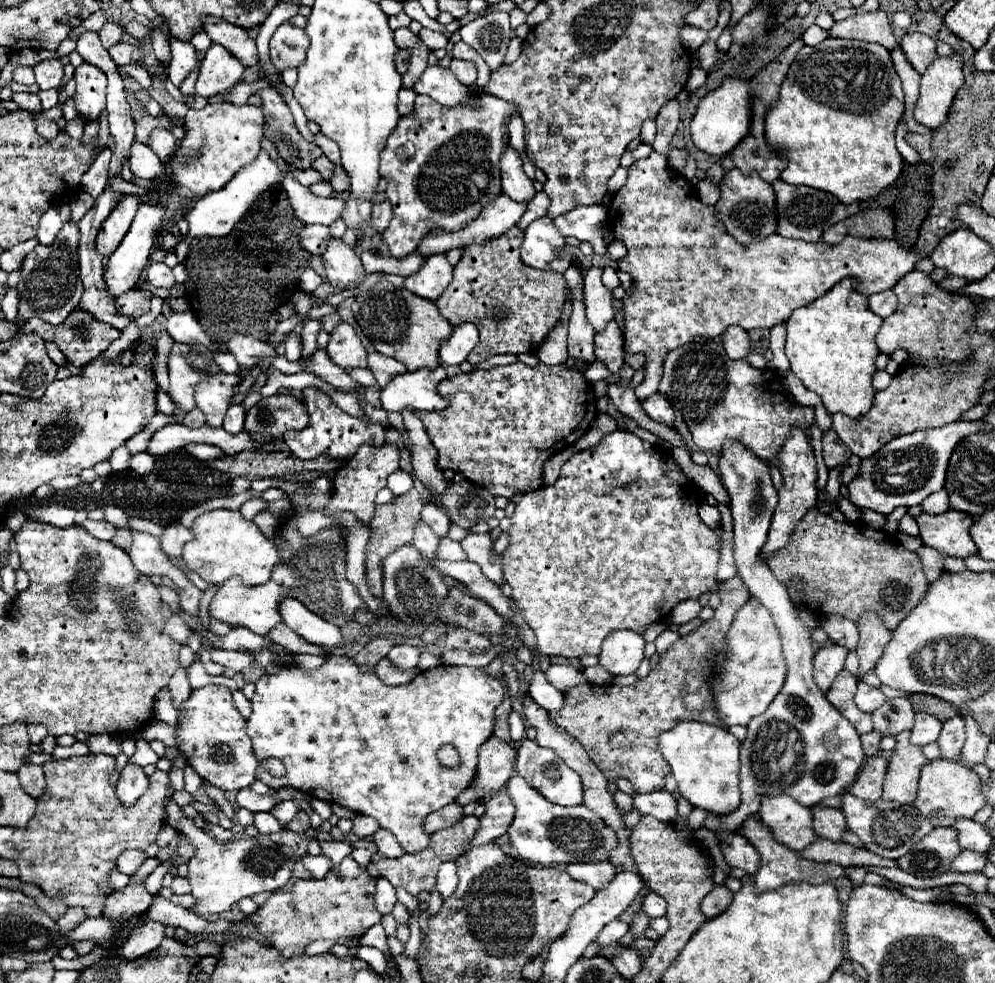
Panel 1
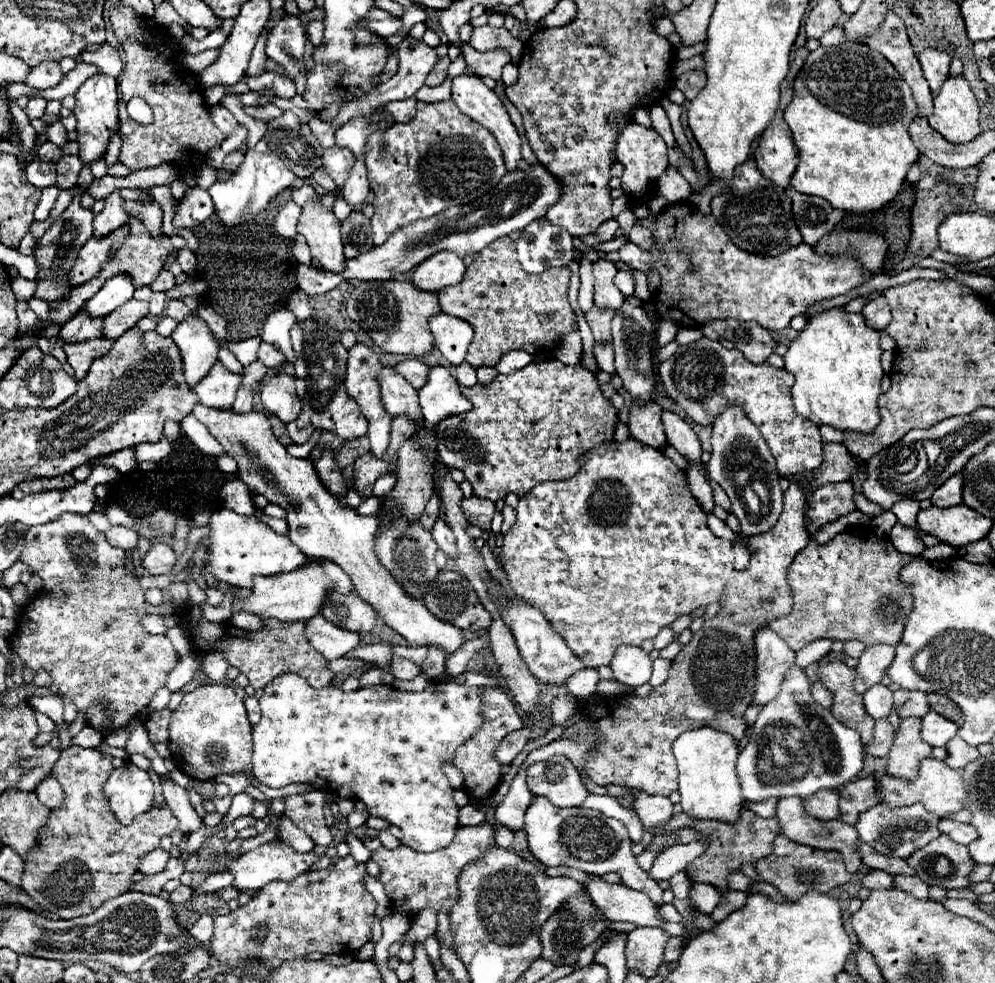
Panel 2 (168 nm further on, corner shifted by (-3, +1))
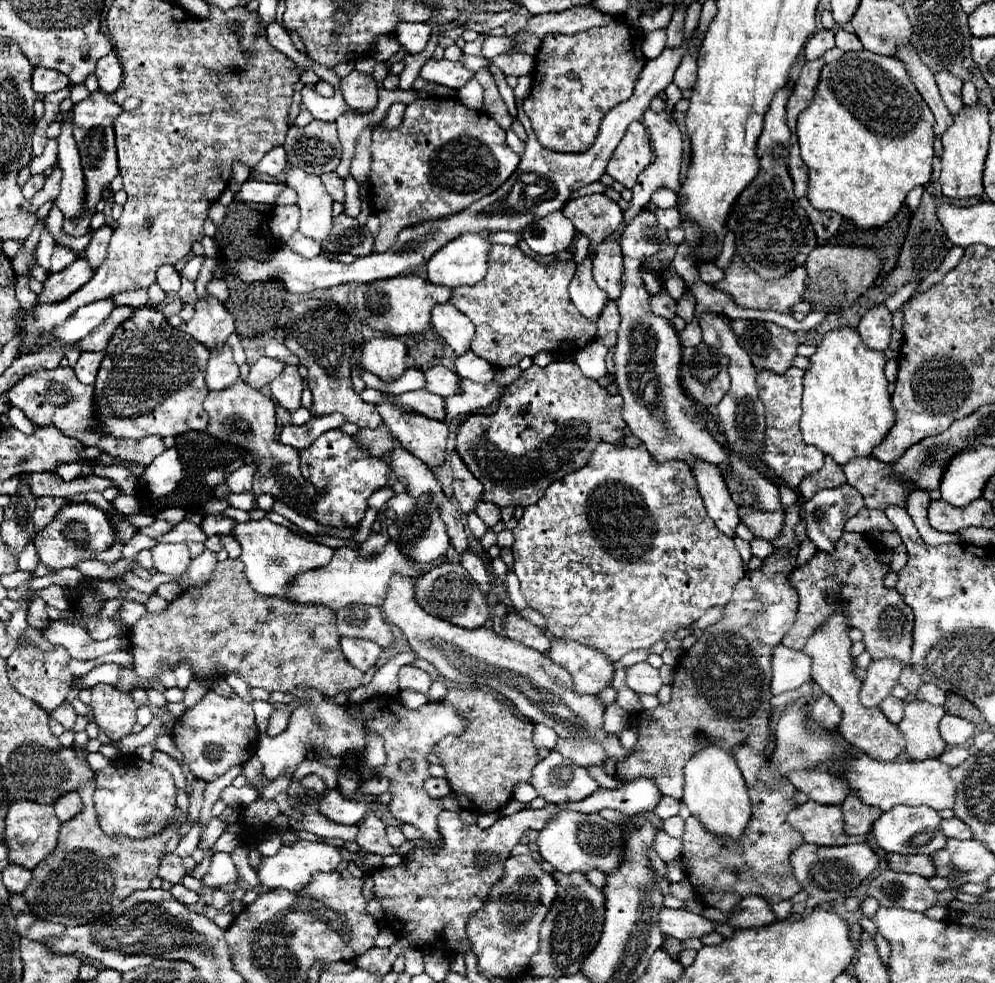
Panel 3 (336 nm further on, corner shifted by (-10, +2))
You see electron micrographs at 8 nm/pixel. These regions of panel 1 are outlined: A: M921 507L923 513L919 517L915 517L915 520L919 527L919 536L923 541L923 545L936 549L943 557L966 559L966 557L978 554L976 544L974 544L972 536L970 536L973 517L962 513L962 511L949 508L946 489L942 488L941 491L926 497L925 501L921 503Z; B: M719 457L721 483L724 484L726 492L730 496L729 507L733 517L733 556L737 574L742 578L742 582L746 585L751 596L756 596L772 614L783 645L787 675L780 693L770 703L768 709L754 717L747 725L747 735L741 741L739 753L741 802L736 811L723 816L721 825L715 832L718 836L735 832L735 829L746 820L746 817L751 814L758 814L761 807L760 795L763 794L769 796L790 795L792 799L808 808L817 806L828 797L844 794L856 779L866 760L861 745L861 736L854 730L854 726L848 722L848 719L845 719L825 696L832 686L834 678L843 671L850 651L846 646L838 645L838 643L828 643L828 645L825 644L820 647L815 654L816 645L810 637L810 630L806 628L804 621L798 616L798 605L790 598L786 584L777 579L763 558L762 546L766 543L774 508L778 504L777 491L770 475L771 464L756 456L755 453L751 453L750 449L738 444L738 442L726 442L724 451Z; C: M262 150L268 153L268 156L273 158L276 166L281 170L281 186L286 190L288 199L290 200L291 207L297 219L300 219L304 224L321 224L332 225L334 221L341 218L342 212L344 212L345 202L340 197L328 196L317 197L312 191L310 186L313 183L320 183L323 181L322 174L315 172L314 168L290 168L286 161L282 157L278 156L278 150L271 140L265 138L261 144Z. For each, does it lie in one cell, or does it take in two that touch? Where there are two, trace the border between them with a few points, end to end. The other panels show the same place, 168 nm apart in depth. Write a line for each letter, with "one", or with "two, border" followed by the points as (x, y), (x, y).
A: two, border (948, 507), (937, 514), (923, 512)
B: two, border (814, 653), (812, 657), (813, 679), (824, 694)
C: two, border (291, 168), (290, 172), (302, 184), (308, 187)

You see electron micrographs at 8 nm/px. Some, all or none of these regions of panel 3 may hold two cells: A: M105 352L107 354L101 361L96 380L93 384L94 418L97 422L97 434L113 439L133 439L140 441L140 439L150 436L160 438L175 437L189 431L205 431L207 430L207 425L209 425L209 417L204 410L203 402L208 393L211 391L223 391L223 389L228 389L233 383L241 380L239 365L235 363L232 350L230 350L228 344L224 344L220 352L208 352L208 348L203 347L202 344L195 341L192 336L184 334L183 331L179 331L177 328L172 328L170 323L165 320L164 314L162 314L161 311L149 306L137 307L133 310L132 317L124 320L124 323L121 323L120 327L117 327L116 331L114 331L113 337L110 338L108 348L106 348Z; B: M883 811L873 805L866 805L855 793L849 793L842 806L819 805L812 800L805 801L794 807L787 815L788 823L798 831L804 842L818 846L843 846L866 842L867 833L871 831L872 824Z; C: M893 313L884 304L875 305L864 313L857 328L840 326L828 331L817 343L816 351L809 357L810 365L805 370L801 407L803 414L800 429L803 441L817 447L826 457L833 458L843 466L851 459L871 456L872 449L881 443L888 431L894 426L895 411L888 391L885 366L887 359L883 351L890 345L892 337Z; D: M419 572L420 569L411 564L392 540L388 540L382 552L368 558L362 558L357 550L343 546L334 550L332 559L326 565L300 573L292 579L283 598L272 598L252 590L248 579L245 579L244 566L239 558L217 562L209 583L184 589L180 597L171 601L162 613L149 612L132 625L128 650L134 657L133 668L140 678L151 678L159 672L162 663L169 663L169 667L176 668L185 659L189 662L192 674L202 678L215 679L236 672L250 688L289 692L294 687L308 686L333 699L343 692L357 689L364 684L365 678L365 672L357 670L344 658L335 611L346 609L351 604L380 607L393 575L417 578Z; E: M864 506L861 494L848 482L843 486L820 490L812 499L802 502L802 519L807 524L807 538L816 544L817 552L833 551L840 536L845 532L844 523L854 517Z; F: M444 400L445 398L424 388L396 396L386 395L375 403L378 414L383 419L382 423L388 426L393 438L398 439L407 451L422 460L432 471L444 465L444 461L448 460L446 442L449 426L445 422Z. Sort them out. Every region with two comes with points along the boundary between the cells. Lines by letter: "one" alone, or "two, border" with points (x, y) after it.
A: two, border (209, 352), (204, 371), (205, 386), (209, 391)
B: two, border (841, 806), (843, 829), (848, 834), (865, 835)
C: two, border (857, 328), (857, 333), (865, 346), (882, 352)
D: two, border (283, 598), (301, 603), (320, 603), (334, 612)
E: one
F: two, border (392, 396), (392, 400), (402, 410), (422, 414), (429, 418), (444, 420)

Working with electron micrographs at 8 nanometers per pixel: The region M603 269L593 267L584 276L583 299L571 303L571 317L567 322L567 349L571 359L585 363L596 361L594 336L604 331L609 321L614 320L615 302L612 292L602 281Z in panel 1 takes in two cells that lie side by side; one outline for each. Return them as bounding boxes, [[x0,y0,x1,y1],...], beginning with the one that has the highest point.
[[583,267,615,333],[567,300,596,363]]

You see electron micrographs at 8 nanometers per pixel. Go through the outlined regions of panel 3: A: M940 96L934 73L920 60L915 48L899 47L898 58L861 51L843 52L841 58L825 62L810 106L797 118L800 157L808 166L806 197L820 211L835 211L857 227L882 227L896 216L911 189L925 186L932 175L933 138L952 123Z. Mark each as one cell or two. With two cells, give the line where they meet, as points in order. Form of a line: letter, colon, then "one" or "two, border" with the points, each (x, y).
A: two, border (896, 58), (903, 64), (909, 79), (933, 114), (933, 132), (935, 135)

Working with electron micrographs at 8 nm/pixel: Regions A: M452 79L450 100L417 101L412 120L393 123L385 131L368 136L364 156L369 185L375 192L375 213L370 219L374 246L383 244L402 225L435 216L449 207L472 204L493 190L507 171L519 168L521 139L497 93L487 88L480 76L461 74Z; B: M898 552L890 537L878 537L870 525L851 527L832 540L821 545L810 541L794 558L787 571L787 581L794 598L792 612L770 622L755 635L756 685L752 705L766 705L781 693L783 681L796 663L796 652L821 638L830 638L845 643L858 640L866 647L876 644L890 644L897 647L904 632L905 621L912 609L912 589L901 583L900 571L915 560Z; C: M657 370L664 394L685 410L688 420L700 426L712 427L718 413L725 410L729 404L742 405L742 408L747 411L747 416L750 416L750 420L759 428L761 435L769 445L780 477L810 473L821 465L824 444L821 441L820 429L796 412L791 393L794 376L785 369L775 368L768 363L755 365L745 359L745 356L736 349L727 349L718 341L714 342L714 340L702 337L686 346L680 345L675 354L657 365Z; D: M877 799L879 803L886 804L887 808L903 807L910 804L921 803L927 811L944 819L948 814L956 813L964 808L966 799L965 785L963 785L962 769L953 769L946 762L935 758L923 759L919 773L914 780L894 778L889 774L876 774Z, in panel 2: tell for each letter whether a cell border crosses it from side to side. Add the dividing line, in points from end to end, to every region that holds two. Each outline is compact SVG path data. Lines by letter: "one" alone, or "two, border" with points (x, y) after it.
A: two, border (452, 99), (463, 113), (474, 119), (494, 137), (502, 152), (504, 165), (507, 170)
B: two, border (767, 627), (772, 629), (795, 653)
C: one
D: one

